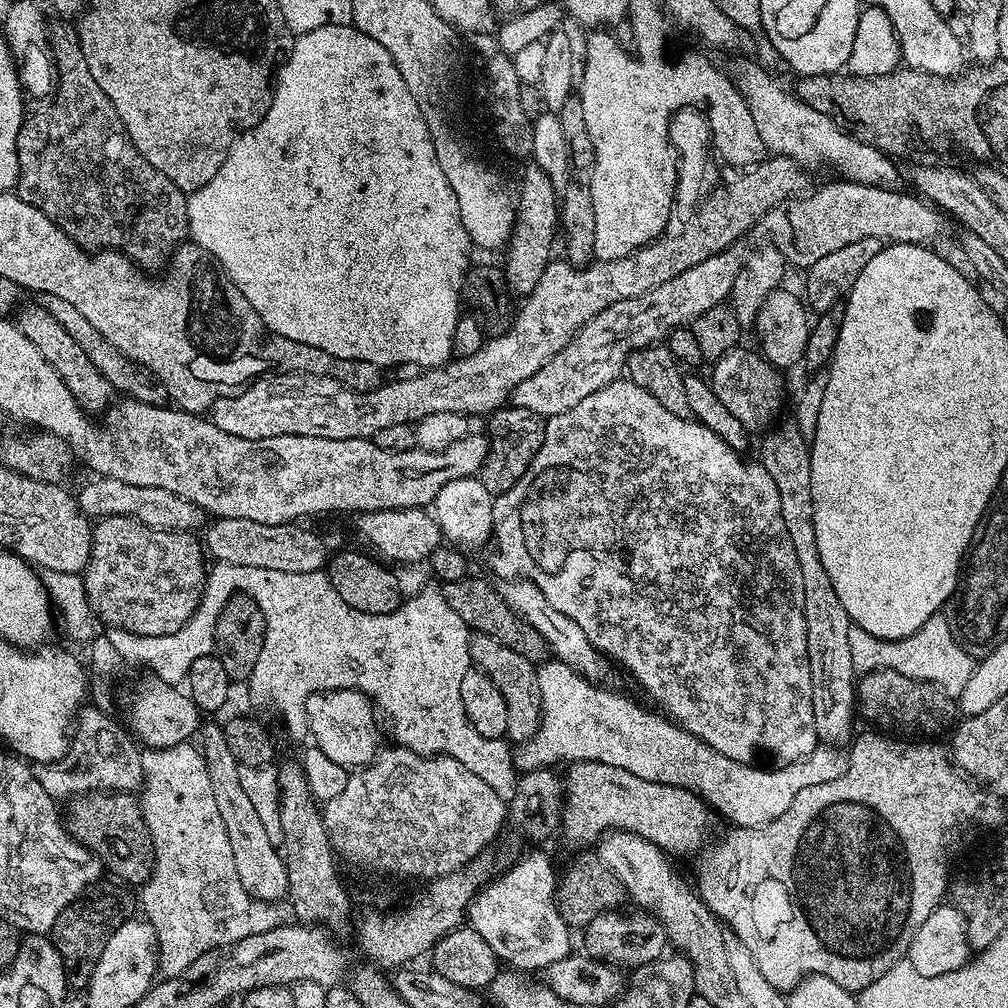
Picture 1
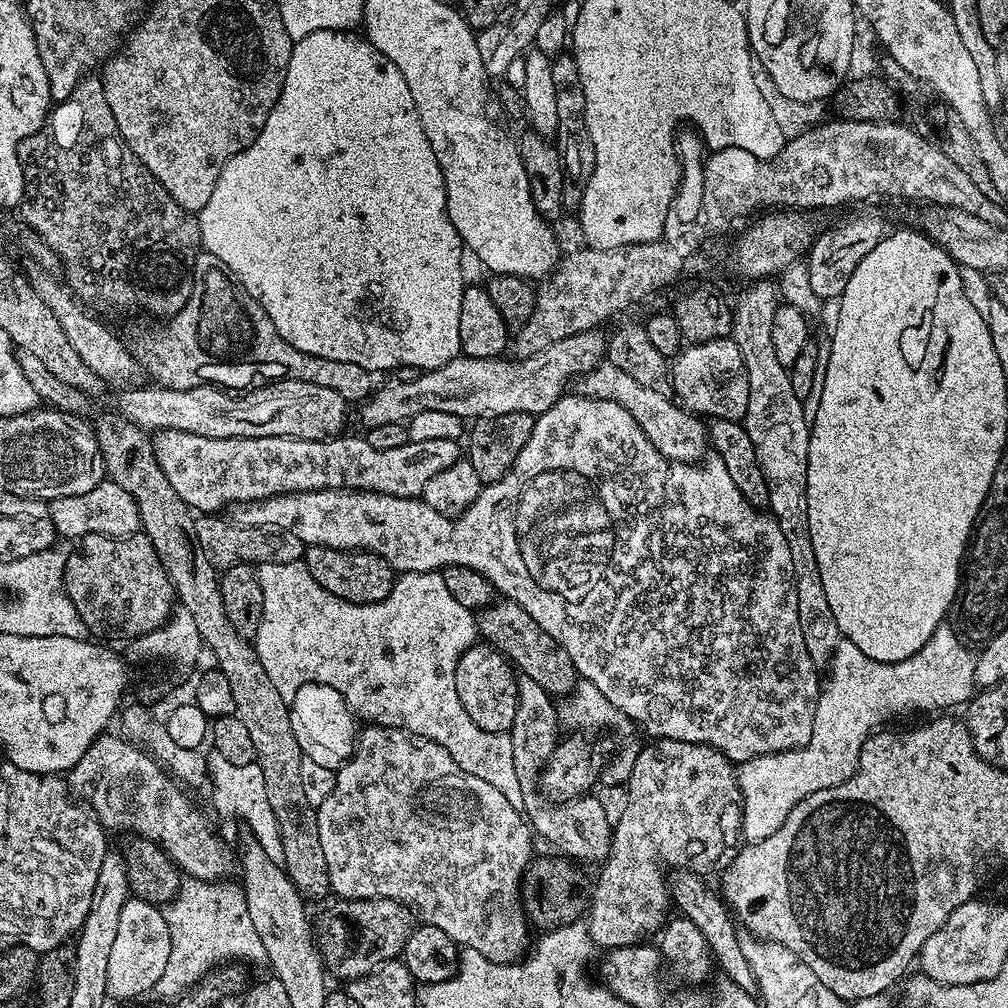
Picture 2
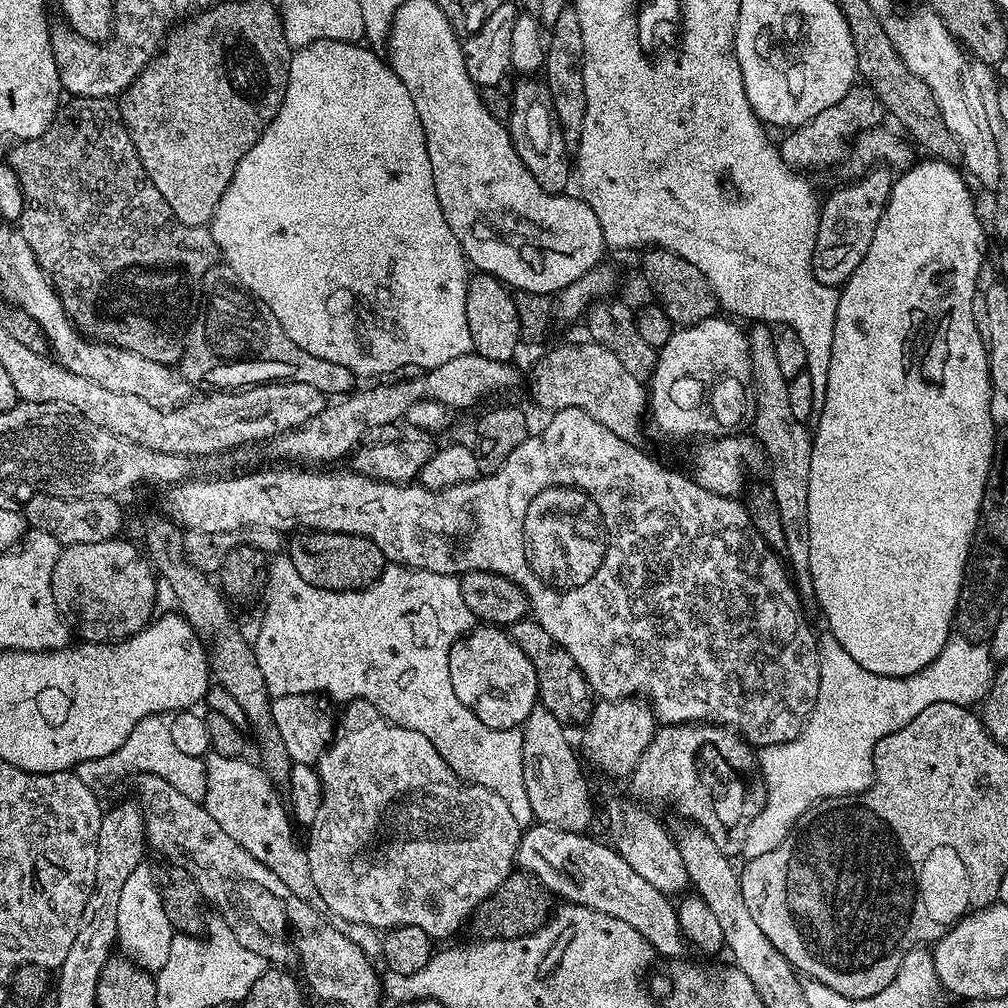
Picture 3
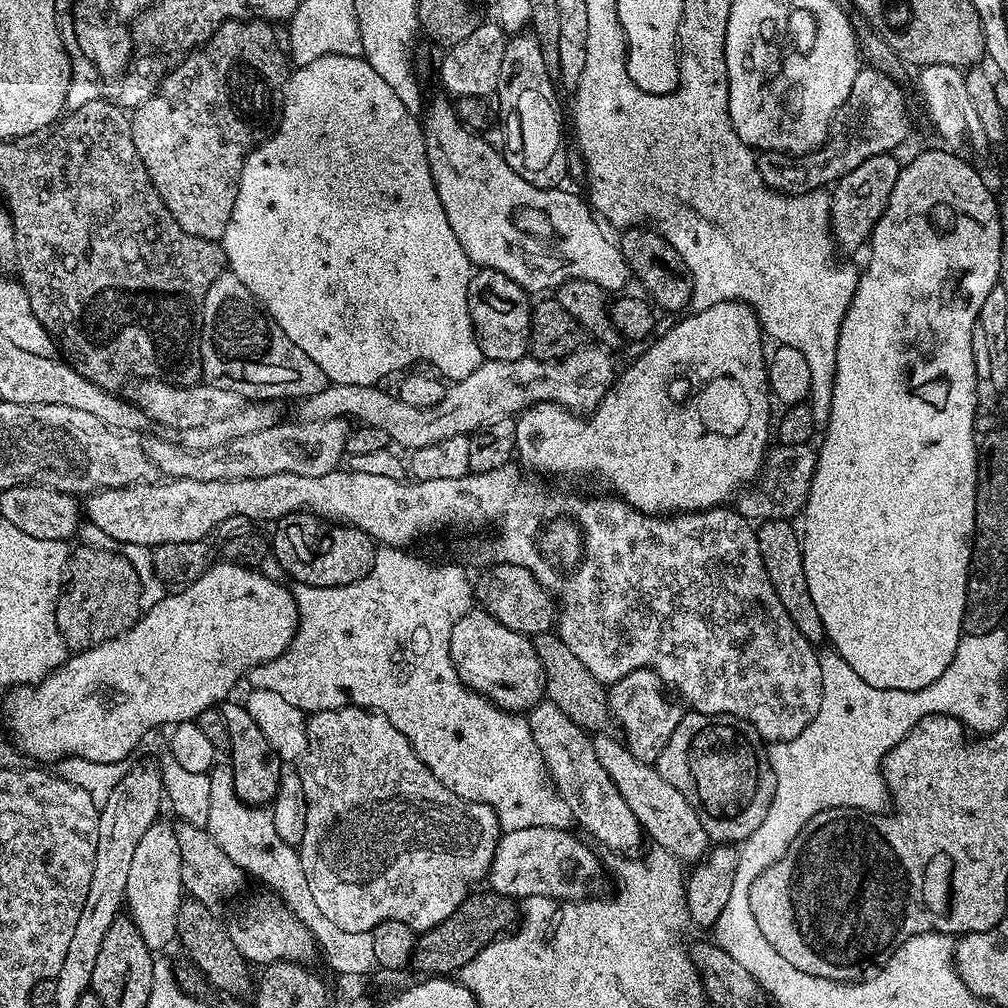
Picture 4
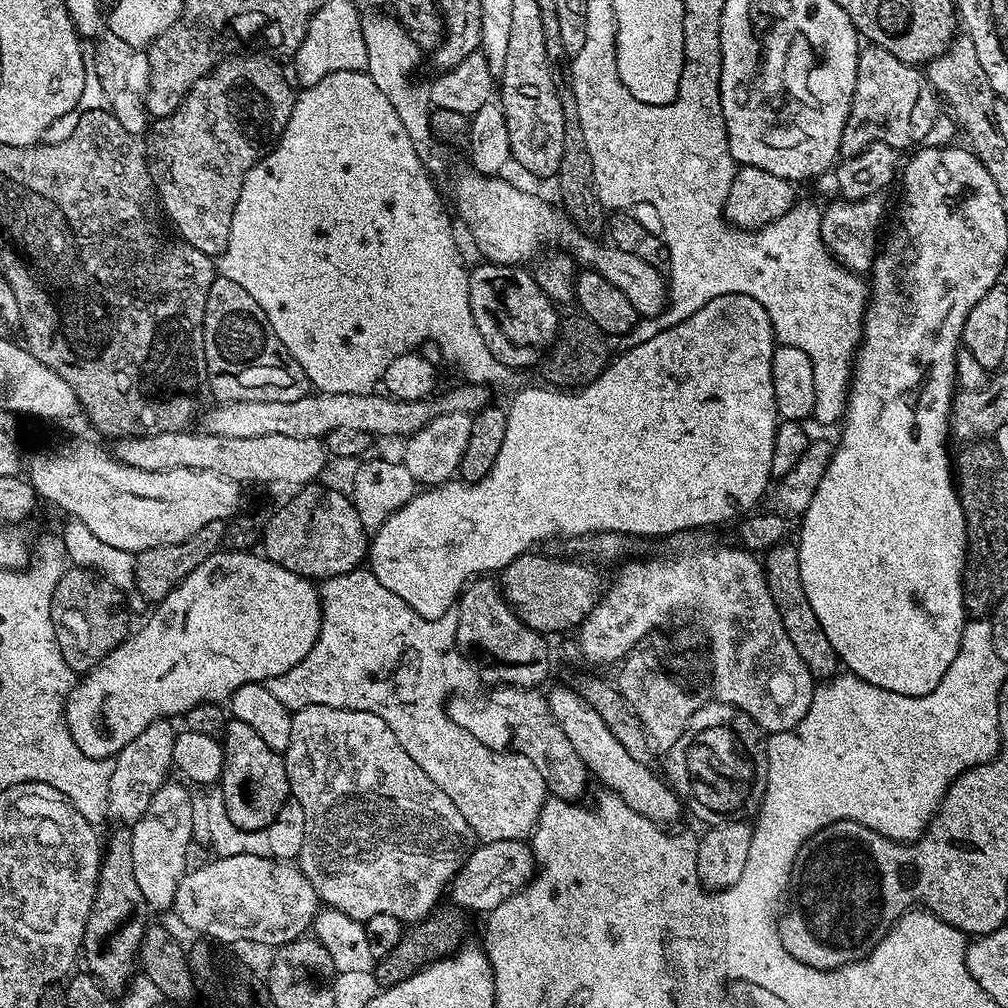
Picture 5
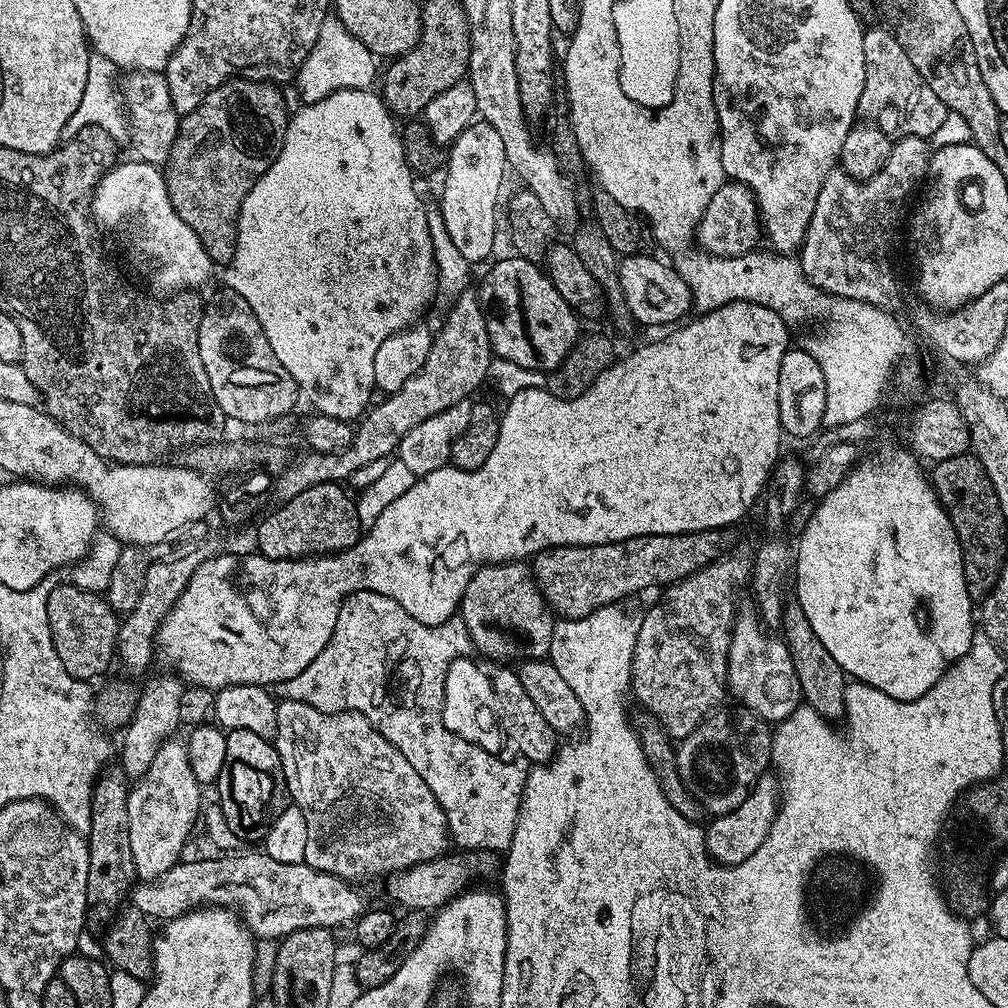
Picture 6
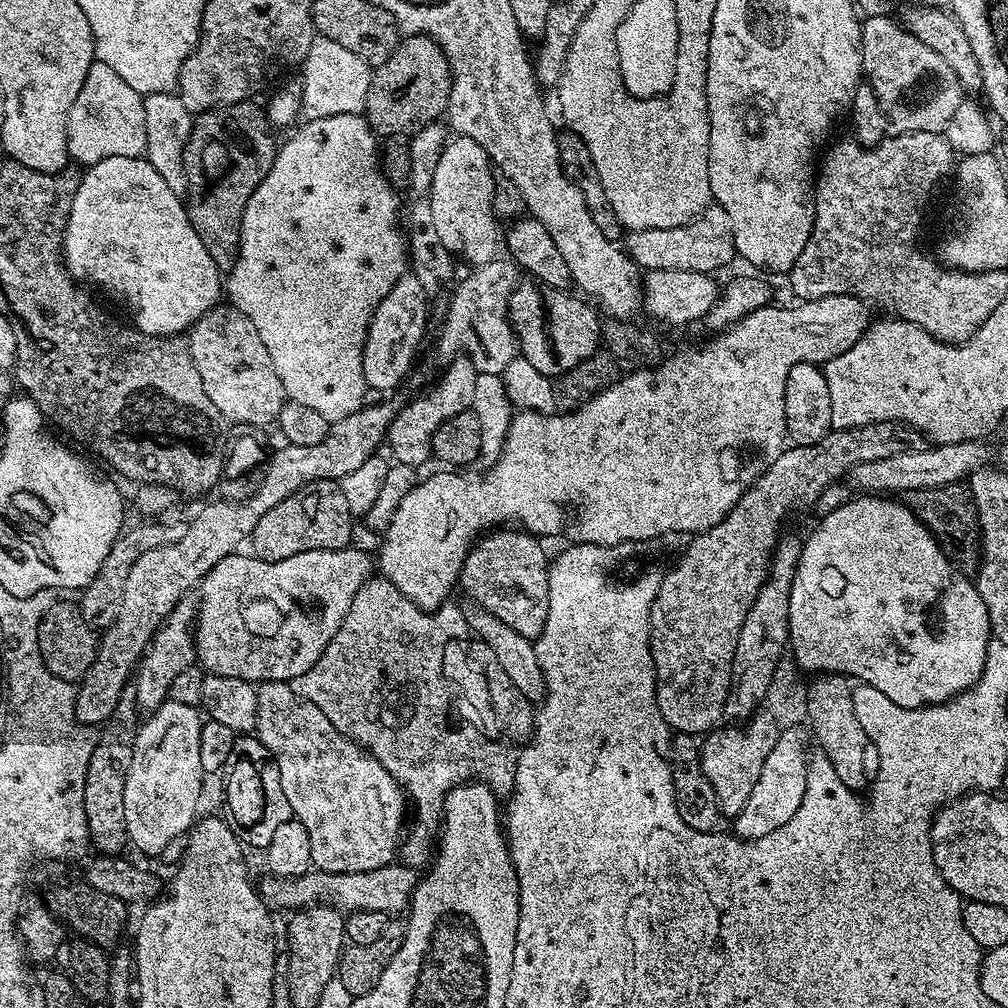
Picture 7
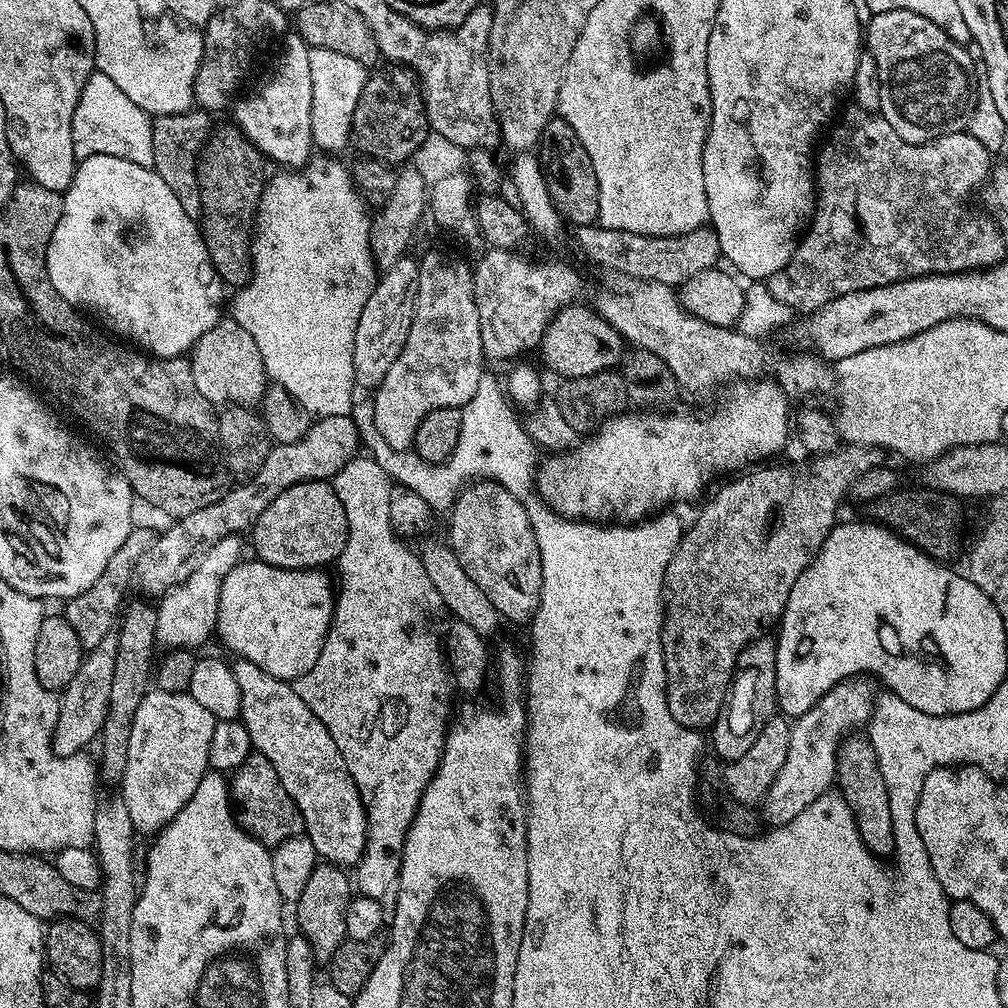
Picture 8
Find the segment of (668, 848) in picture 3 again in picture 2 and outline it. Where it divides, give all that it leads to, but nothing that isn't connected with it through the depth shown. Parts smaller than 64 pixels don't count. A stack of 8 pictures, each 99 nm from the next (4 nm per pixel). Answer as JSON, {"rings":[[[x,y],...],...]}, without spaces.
{"rings":[[[676,870],[673,871],[676,873],[670,876],[671,903],[675,907],[676,904],[680,907],[678,909],[679,915],[686,917],[690,922],[694,922],[694,926],[698,926],[698,930],[702,930],[702,934],[708,942],[708,948],[712,952],[715,967],[720,968],[719,971],[723,975],[729,976],[738,986],[742,986],[742,990],[755,993],[754,970],[750,968],[750,962],[746,962],[746,954],[742,954],[741,933],[736,932],[738,924],[733,913],[717,889],[715,892],[702,877],[695,876],[694,873],[688,871],[692,870]]]}

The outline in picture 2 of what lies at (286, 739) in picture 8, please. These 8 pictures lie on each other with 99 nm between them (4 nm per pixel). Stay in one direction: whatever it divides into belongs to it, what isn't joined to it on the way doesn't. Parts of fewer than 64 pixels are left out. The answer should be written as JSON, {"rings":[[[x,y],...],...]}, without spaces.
{"rings":[[[373,723],[371,726],[361,727],[352,757],[336,772],[334,790],[330,798],[326,798],[326,802],[322,802],[322,806],[316,810],[318,838],[322,841],[322,854],[326,854],[326,870],[330,874],[331,891],[337,892],[340,900],[397,900],[411,909],[423,923],[438,926],[438,930],[450,934],[457,946],[478,950],[478,954],[490,958],[495,964],[515,964],[523,960],[530,948],[530,925],[524,915],[524,909],[520,906],[520,879],[534,858],[534,832],[529,821],[520,817],[521,809],[506,802],[506,794],[502,794],[502,790],[494,790],[490,782],[482,782],[482,778],[466,774],[466,770],[462,770],[462,766],[458,766],[458,762],[454,762],[454,758],[450,758],[450,754],[434,741],[423,738],[389,740],[390,736],[391,731],[381,724]]]}

